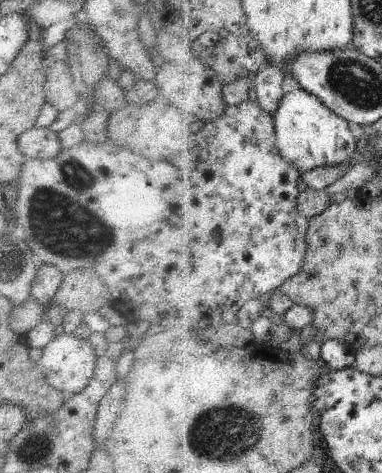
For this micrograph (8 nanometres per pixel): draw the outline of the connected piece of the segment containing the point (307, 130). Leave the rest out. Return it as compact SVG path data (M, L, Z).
M304 89L288 93L275 115L275 124L280 151L302 173L318 168L350 166L355 162L358 141L349 121L332 111L316 94Z

